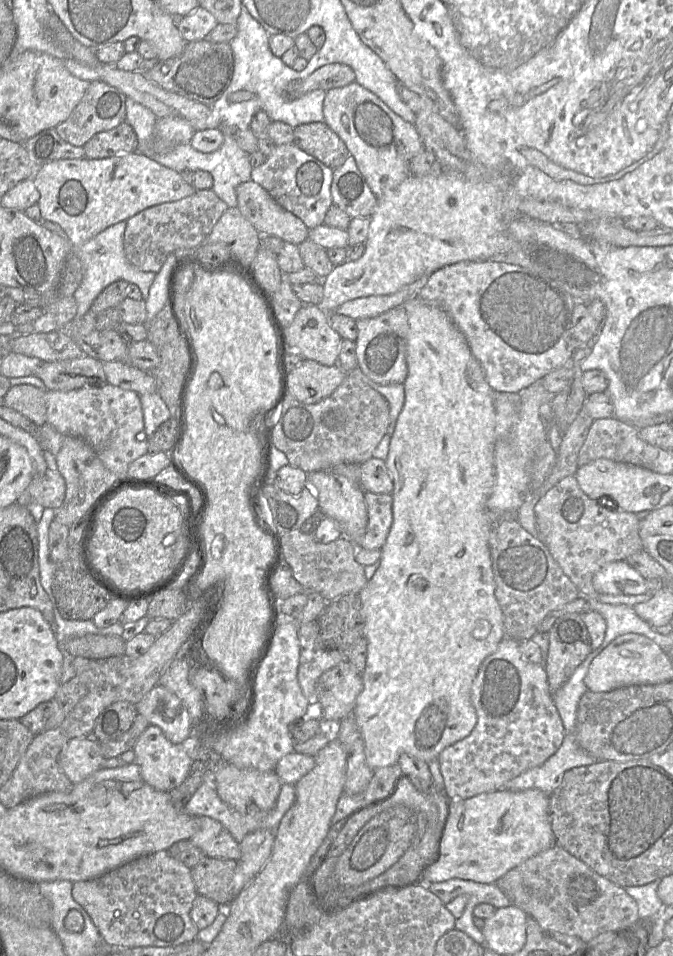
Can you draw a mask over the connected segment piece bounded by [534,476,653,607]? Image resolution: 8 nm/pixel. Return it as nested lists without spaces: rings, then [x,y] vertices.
[[[567,476],[535,501],[534,513],[540,540],[579,590],[579,596],[594,598],[602,603],[633,607],[646,602],[652,594],[607,595],[594,590],[593,576],[604,566],[624,561],[643,550],[639,536],[639,519],[635,513],[611,510],[601,501],[591,500],[580,489],[575,476]]]

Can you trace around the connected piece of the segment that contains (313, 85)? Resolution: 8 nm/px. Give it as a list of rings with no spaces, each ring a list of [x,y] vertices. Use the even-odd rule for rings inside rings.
[[[339,63],[325,65],[304,80],[295,82],[293,96],[300,96],[313,90],[328,91],[353,82],[356,82],[356,75],[349,66]]]

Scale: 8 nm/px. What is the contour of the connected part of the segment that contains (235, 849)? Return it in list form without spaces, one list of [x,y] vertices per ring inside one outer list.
[[[195,816],[198,830],[190,839],[205,856],[238,861],[239,843],[220,822],[207,816]]]

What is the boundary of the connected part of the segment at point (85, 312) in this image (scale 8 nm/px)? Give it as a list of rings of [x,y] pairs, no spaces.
[[[121,221],[106,228],[86,243],[72,247],[72,254],[80,259],[83,266],[82,281],[73,295],[77,304],[77,313],[71,322],[56,331],[66,333],[71,338],[82,338],[95,330],[96,315],[90,312],[90,307],[97,296],[108,285],[117,280],[124,280],[129,284],[137,285],[141,291],[141,300],[147,300],[156,273],[141,271],[126,258],[123,246],[126,226],[127,222]]]

